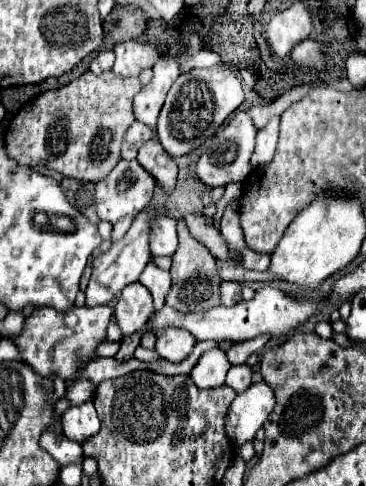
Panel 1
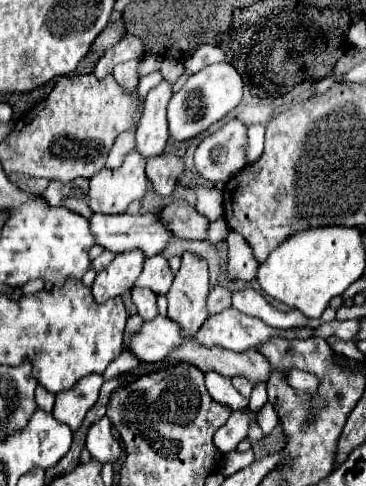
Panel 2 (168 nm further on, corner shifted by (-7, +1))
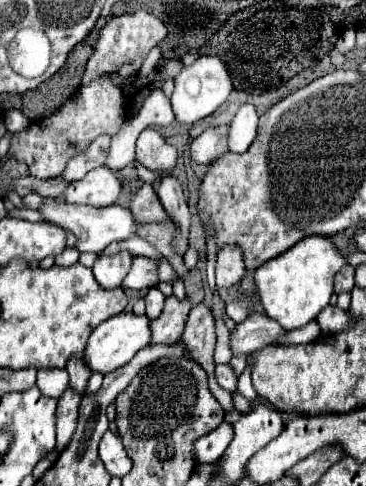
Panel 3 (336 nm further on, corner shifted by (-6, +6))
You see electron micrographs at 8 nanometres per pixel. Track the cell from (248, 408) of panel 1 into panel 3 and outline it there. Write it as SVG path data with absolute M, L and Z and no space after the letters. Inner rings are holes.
M224 421L218 429L210 431L206 437L198 439L198 445L194 445L194 459L198 463L218 461L224 455L226 447L230 445L232 437L234 437L234 429L230 423Z

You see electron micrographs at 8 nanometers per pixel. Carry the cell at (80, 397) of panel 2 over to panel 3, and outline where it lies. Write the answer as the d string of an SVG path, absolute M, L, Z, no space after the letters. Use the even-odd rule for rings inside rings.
M70 359L68 365L66 365L66 371L70 375L70 387L80 393L80 395L86 395L86 385L88 385L88 379L92 375L90 367L80 361L80 359Z

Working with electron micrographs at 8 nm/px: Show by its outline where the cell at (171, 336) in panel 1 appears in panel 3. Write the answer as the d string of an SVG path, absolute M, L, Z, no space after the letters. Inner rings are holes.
M130 311L118 313L110 319L106 319L102 325L98 325L98 329L94 329L94 333L90 335L88 347L86 347L86 365L92 371L100 371L100 373L110 373L122 365L126 365L140 349L144 349L146 345L150 345L150 319L146 315L138 317Z

